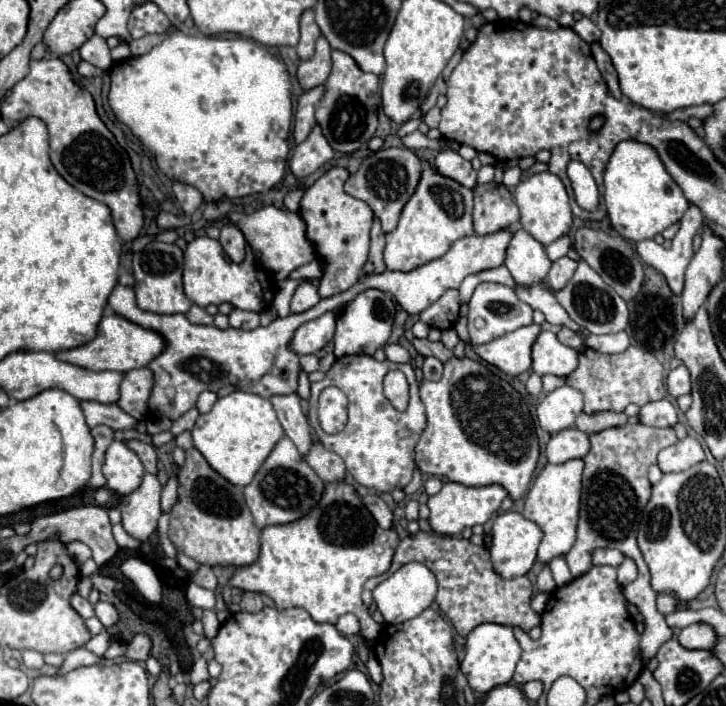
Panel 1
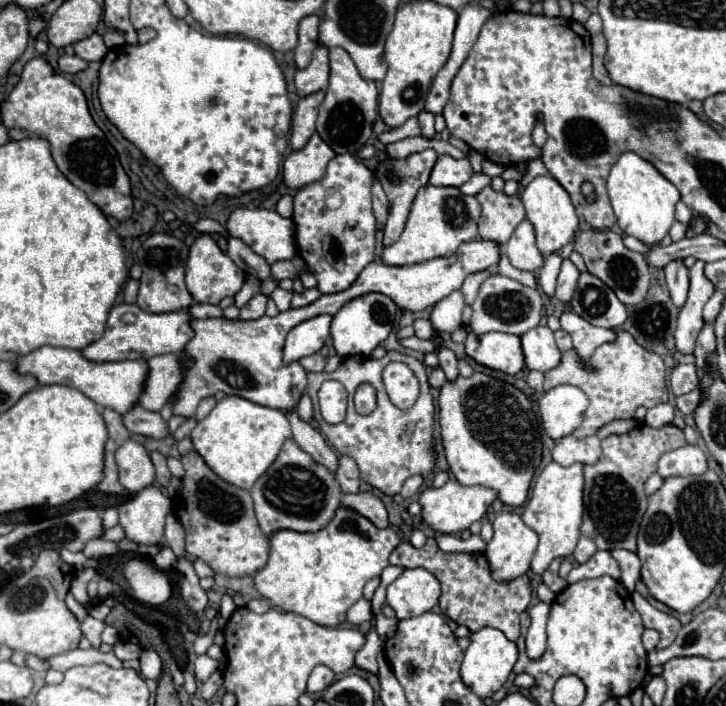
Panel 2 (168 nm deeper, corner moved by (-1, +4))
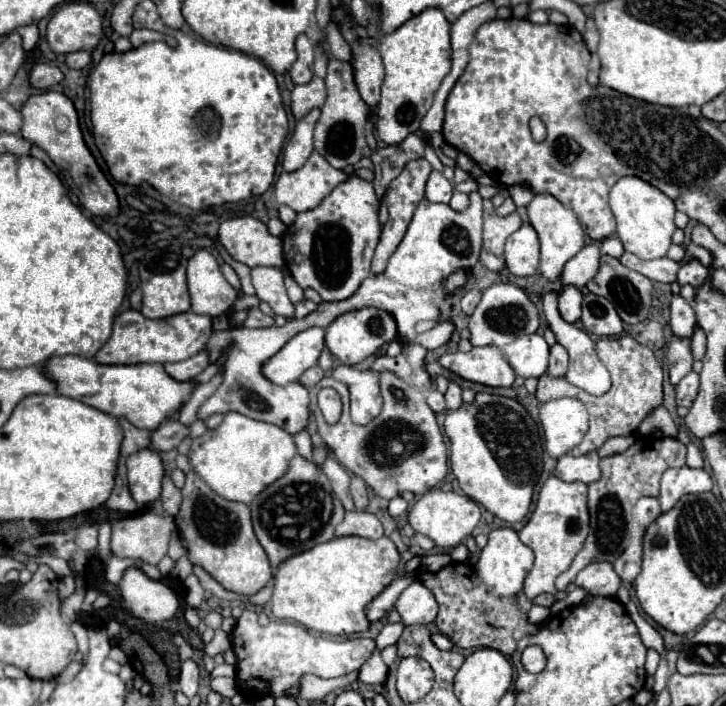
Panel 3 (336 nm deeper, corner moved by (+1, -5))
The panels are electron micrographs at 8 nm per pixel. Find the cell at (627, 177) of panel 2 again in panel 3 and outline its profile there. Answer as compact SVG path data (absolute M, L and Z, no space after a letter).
M623 177L611 189L609 205L617 219L617 235L625 251L637 255L643 261L667 255L667 249L671 245L671 235L677 227L673 221L675 203L665 193L661 193L659 189L655 189L653 185L649 185L639 177Z

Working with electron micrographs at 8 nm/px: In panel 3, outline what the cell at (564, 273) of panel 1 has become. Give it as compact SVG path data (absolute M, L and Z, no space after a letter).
M563 287L563 293L559 295L559 313L567 323L575 323L581 317L581 301L583 295L577 287Z

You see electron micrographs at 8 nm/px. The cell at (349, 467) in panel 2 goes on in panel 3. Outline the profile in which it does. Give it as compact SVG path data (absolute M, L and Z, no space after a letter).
M353 477L351 479L351 495L353 495L353 501L355 501L355 507L357 509L365 509L369 499L367 499L367 491L365 491L365 483L361 477Z

